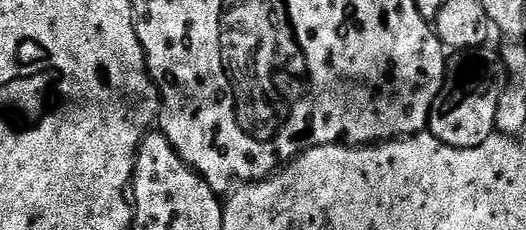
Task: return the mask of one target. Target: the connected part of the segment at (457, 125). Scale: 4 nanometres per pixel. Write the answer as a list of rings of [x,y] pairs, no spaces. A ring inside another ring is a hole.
[[[467,52],[462,55],[459,63],[452,65],[447,71],[447,82],[443,85],[443,91],[437,96],[437,100],[431,109],[431,121],[429,134],[436,143],[450,148],[452,151],[472,150],[485,140],[489,140],[491,134],[496,133],[495,121],[497,120],[497,100],[501,100],[503,83],[507,80],[507,72],[503,69],[503,59],[498,53]]]

